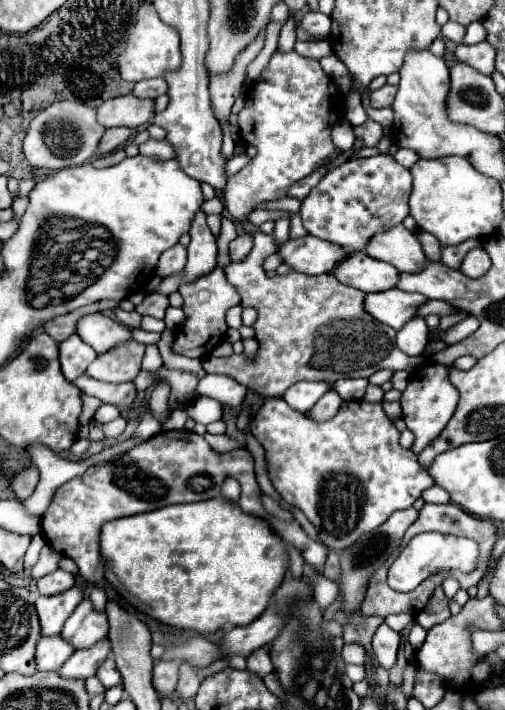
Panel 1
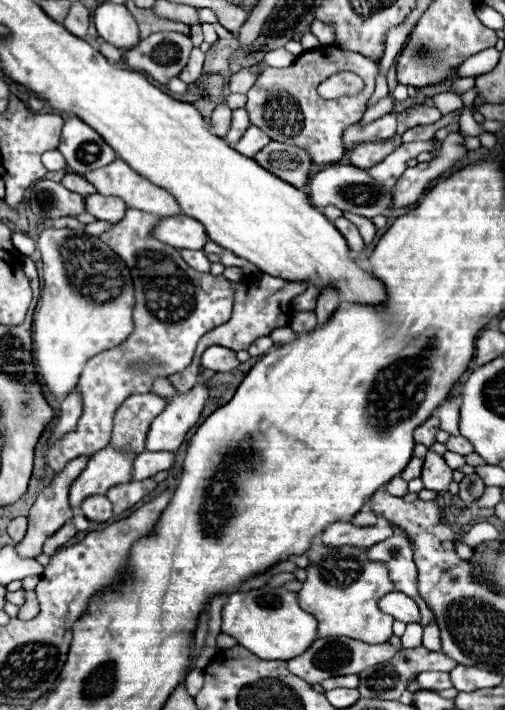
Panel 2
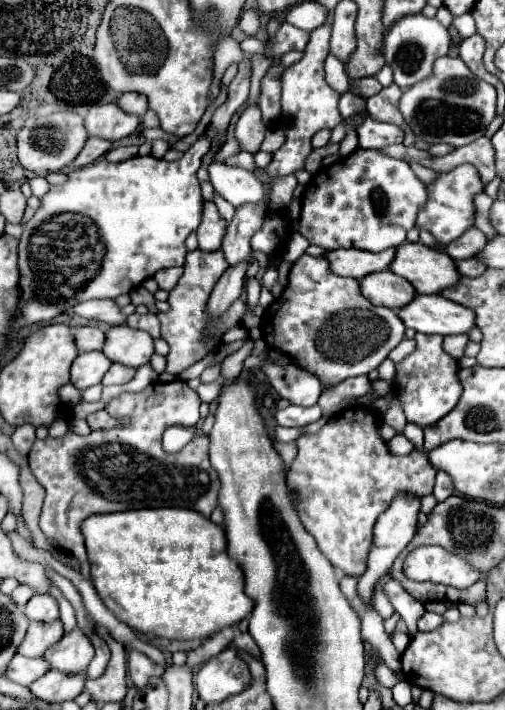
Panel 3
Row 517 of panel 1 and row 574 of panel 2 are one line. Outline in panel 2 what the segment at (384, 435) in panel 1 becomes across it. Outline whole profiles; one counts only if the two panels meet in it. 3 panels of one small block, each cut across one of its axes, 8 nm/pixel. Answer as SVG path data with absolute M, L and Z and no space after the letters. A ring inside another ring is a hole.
M316 544L308 550L308 568L306 568L306 580L302 584L302 590L298 590L298 604L302 610L310 612L318 620L318 630L316 634L320 638L328 636L346 636L354 640L362 640L366 644L384 644L392 636L392 616L384 614L378 608L378 602L382 596L388 592L394 592L394 582L388 576L388 568L384 562L372 562L368 558L366 548L356 548L356 546L324 546Z

